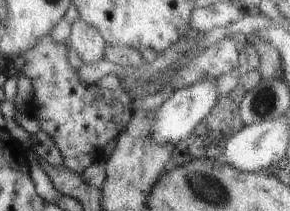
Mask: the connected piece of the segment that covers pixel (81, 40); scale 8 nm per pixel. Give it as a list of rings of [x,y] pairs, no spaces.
[[[79,17],[71,24],[68,47],[74,48],[85,64],[94,64],[94,62],[104,59],[106,46],[104,38],[94,26],[86,24]]]

